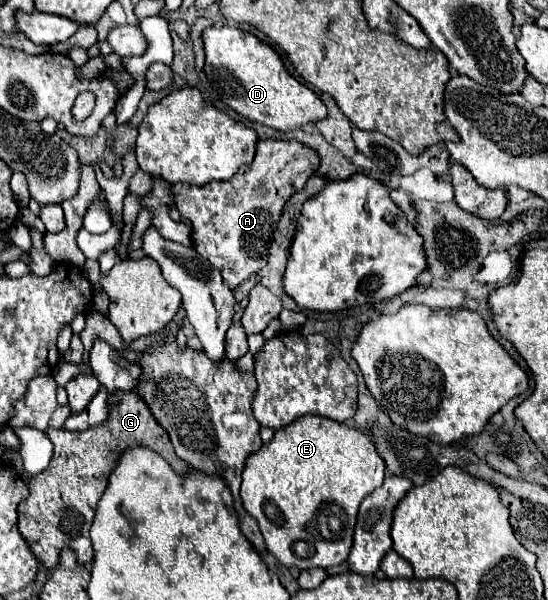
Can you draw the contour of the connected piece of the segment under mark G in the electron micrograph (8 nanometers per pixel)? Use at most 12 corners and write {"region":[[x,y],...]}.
{"region":[[138,392],[110,418],[48,428],[54,456],[30,478],[18,528],[46,568],[88,536],[108,476],[144,444],[180,476],[188,464]]}

